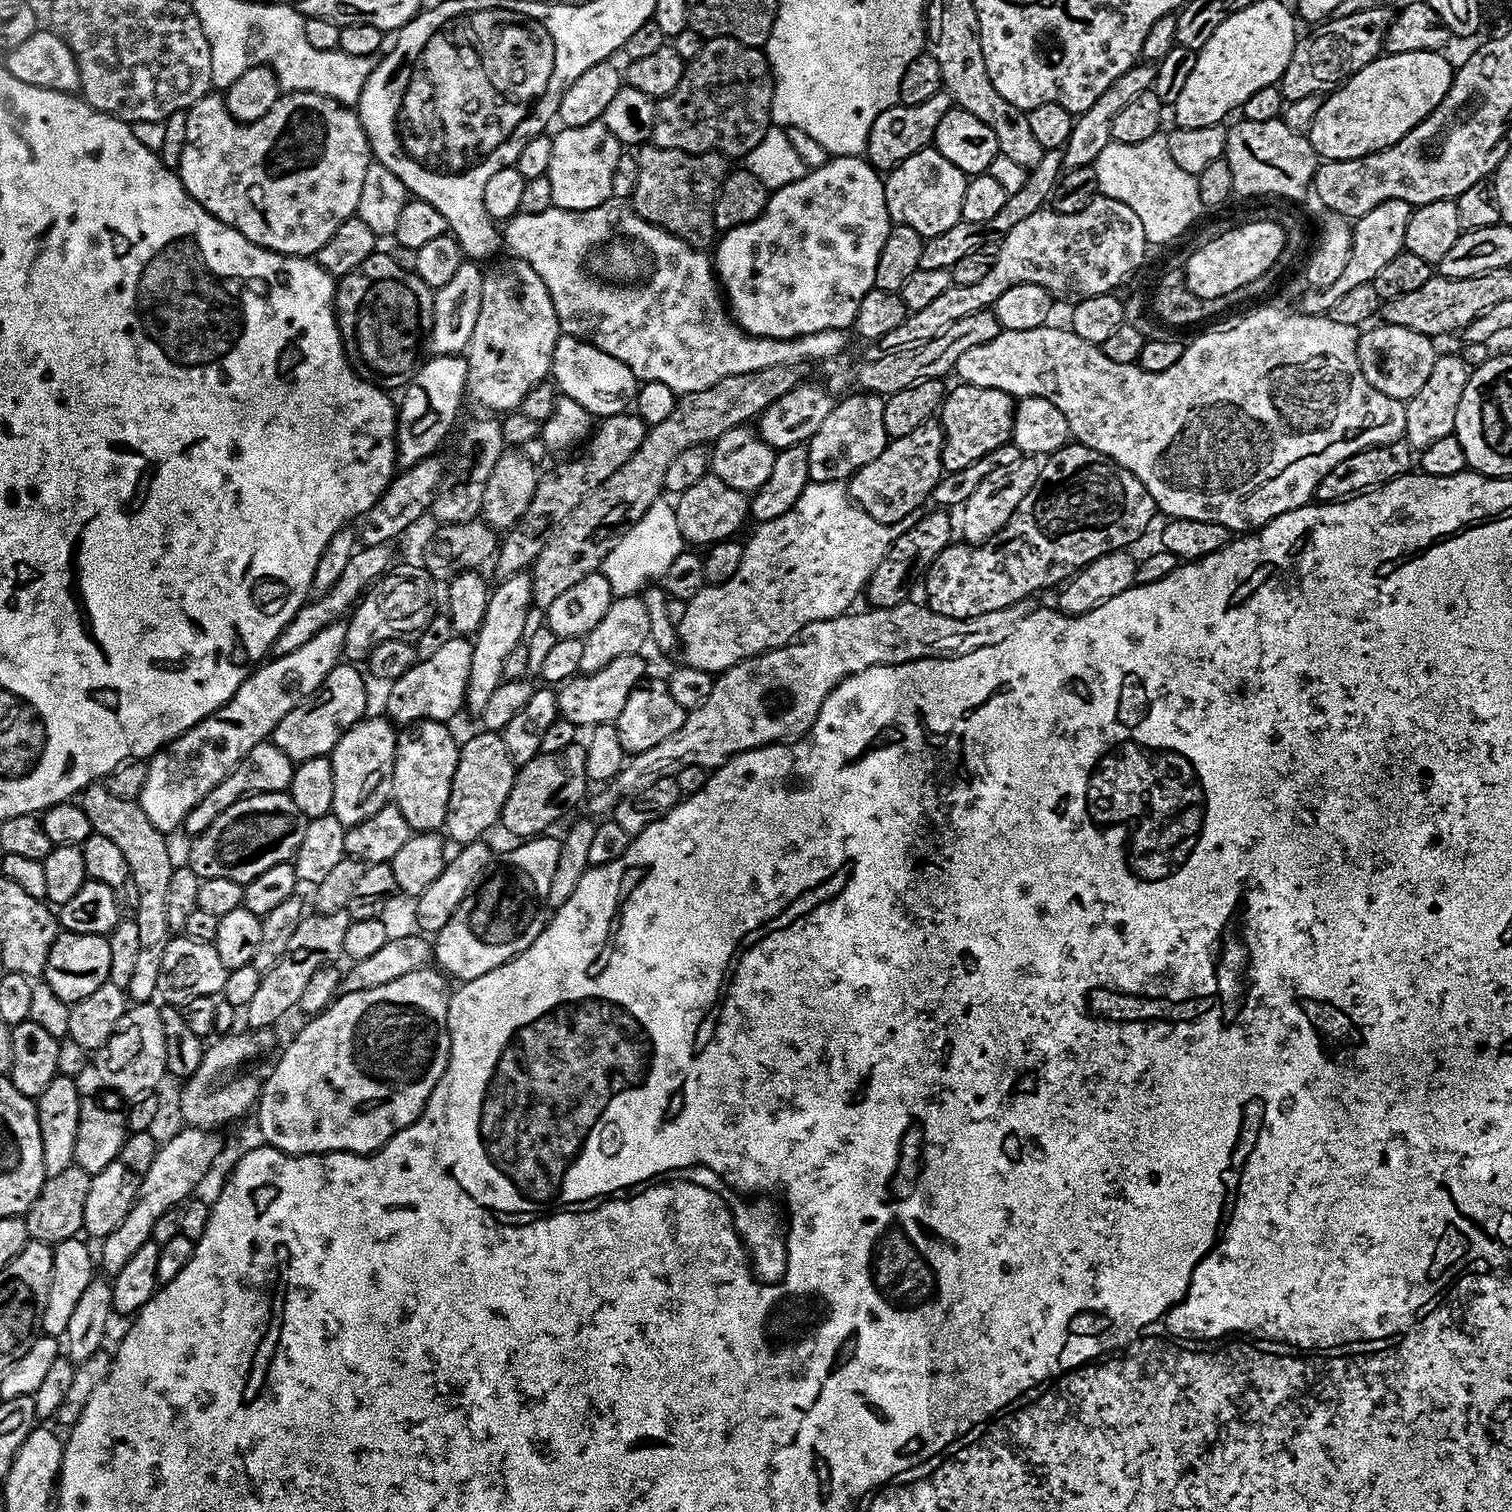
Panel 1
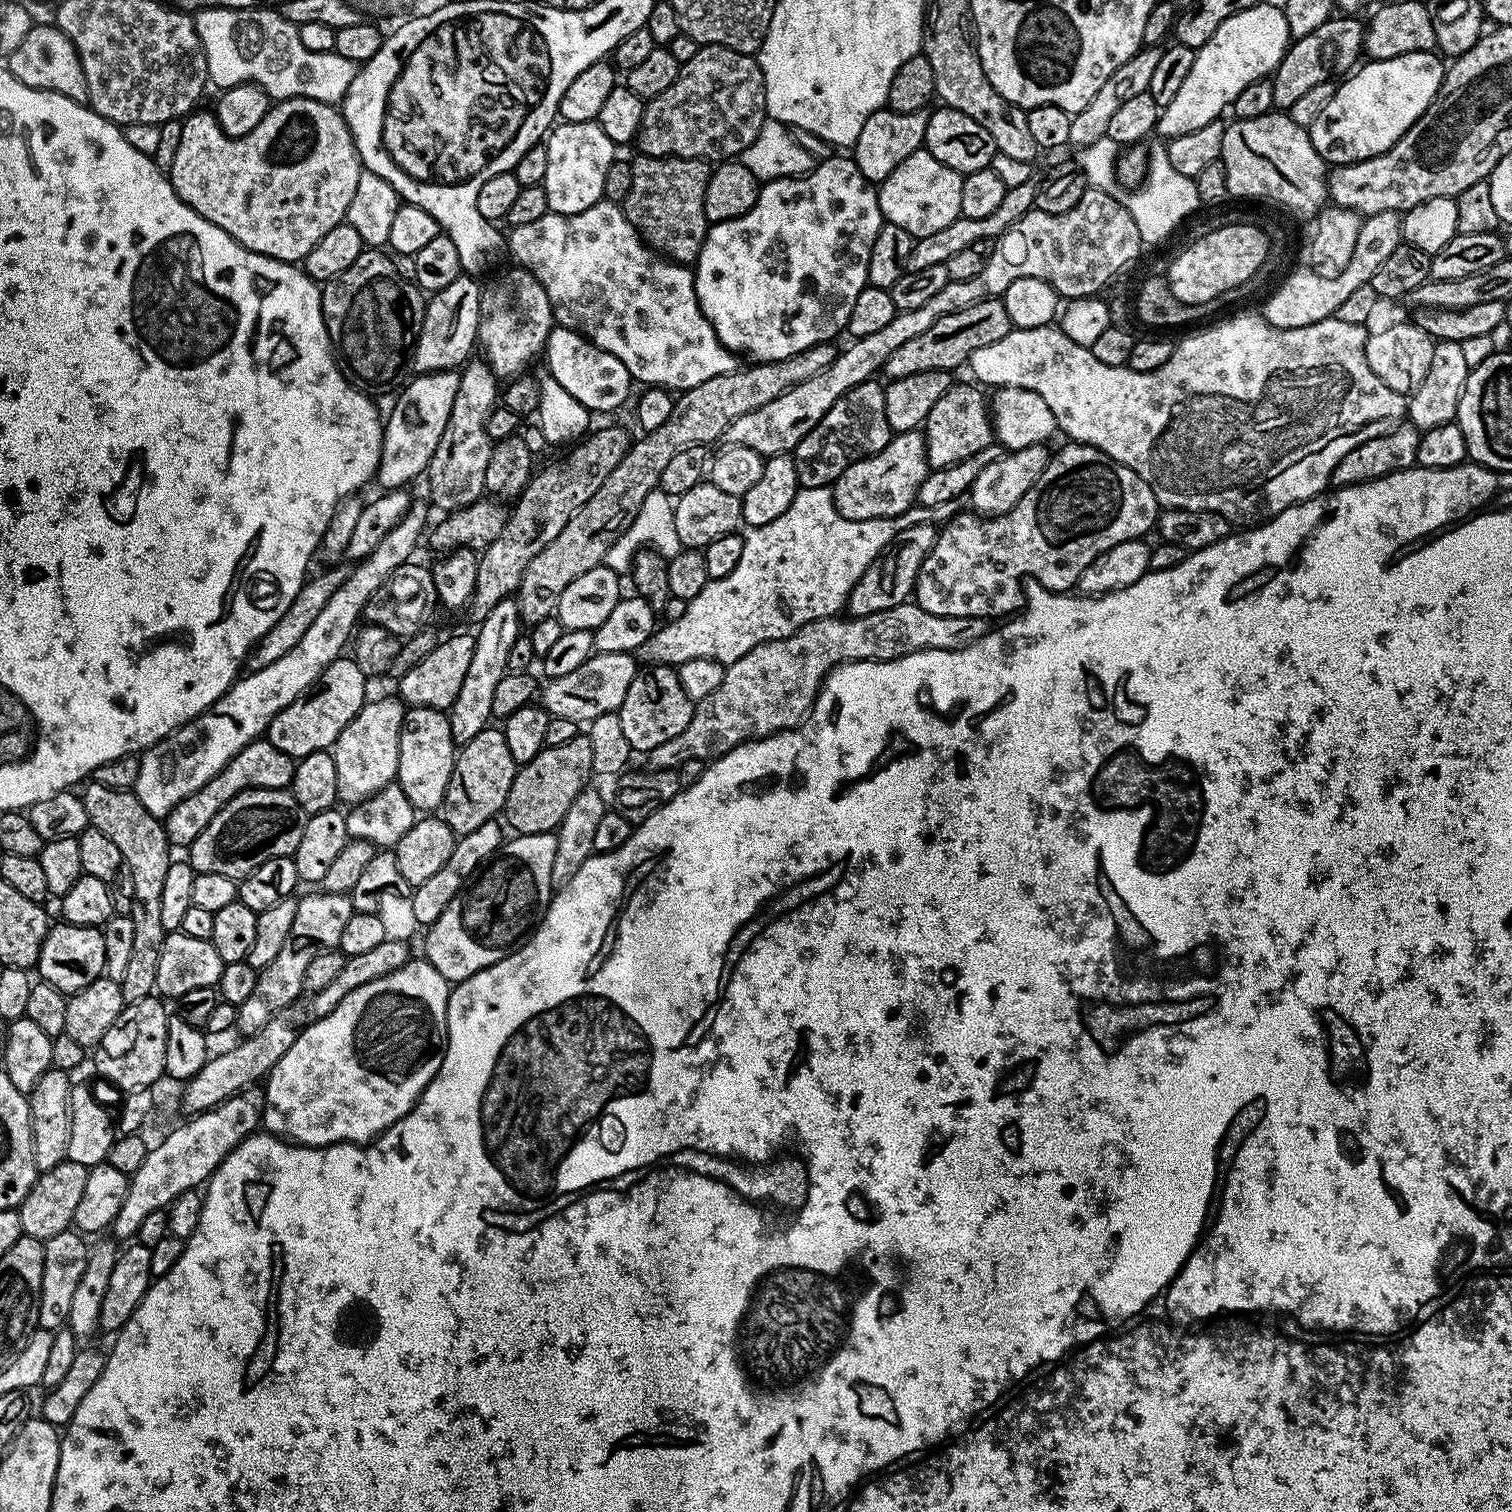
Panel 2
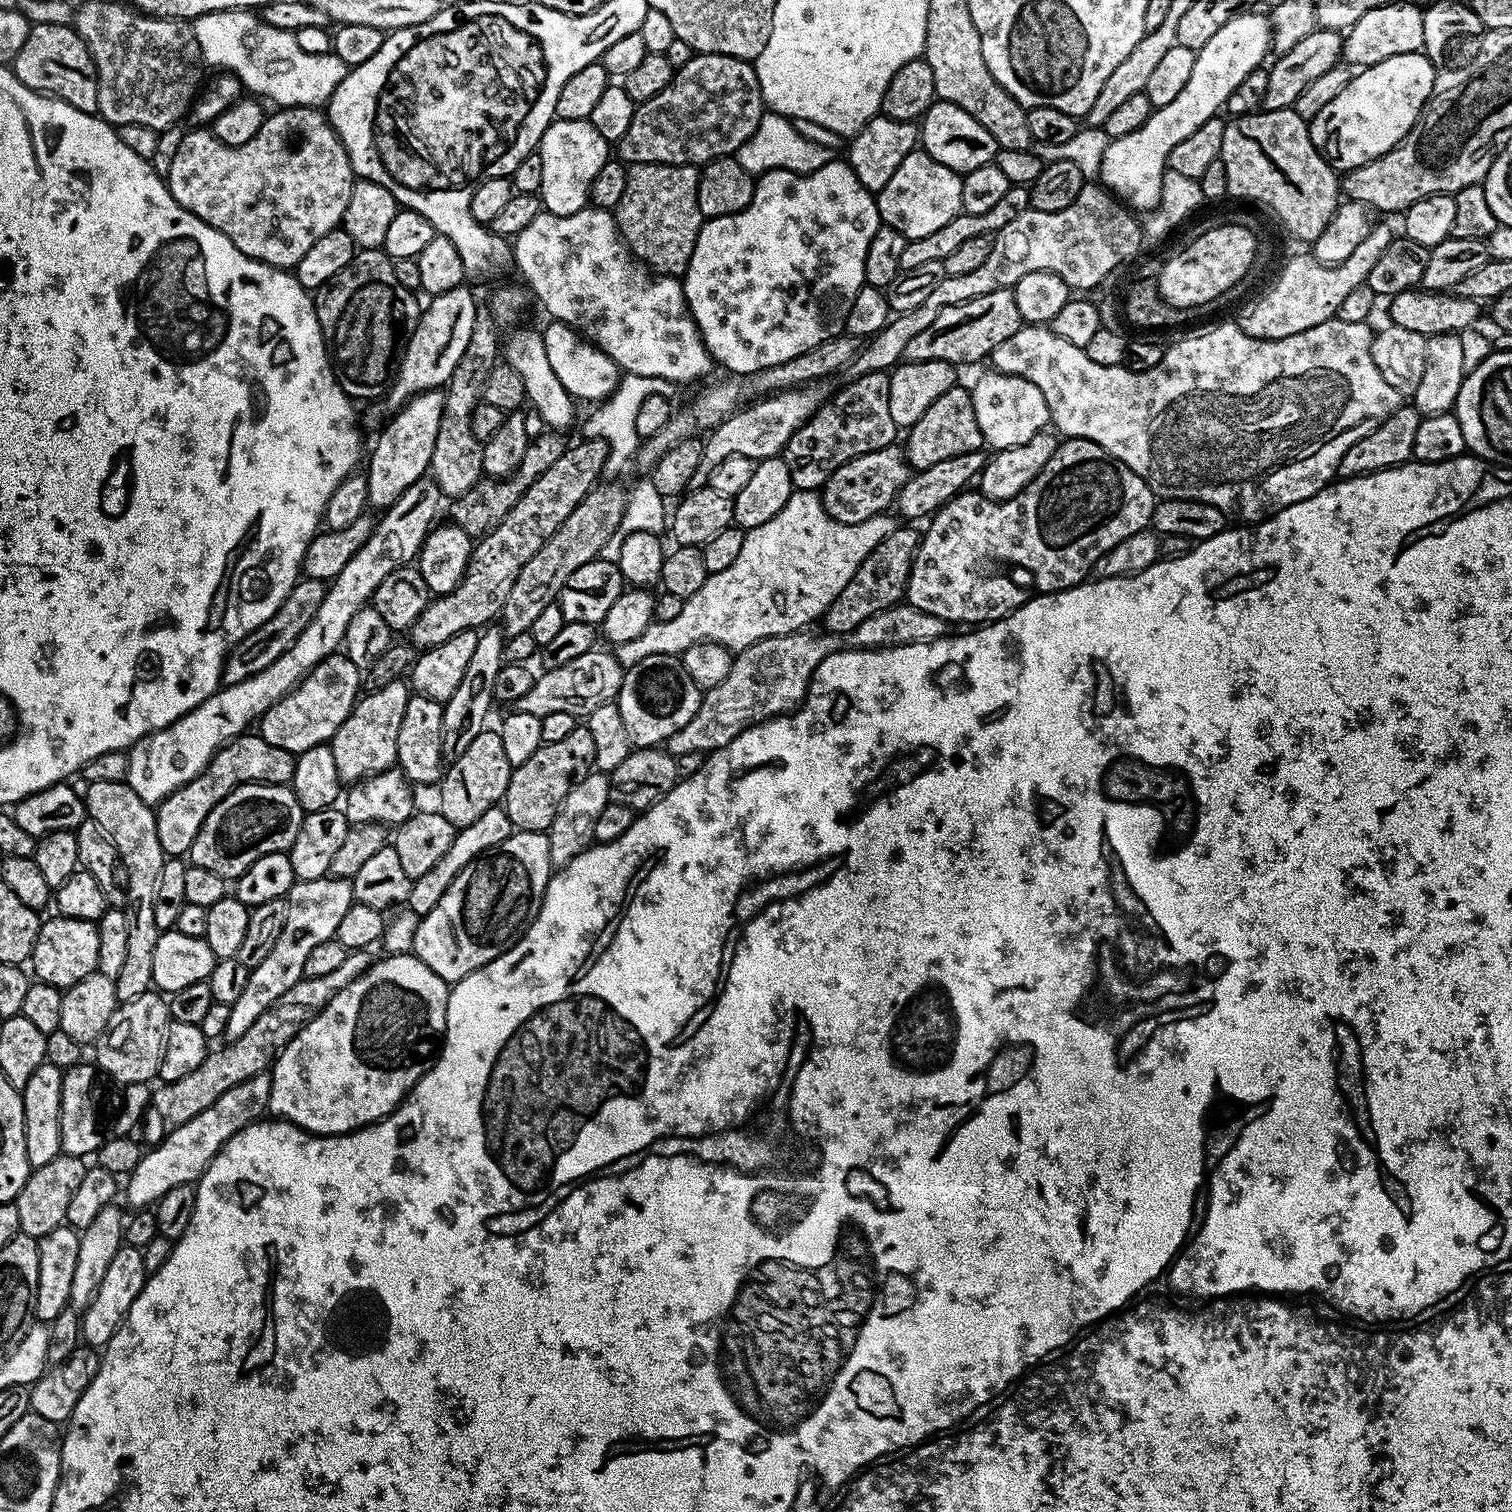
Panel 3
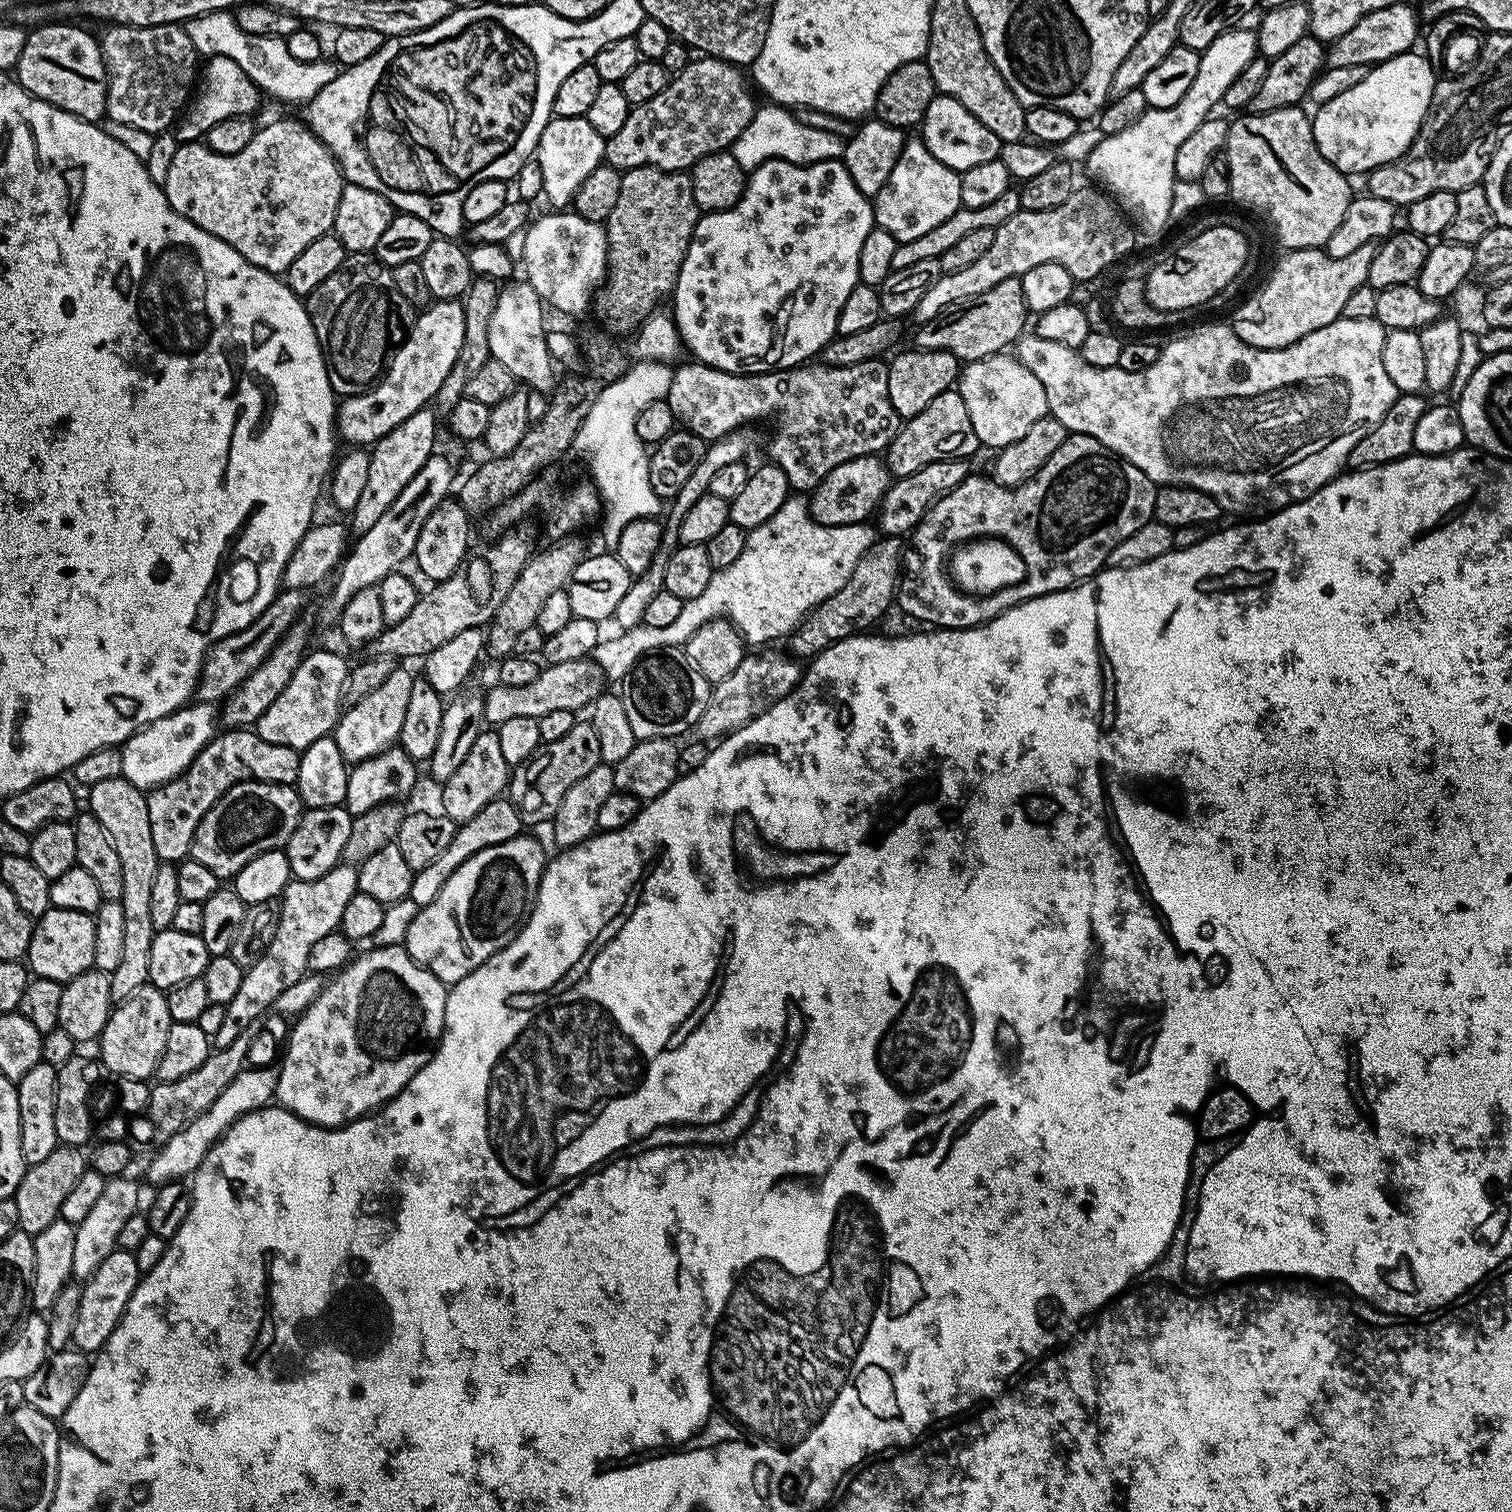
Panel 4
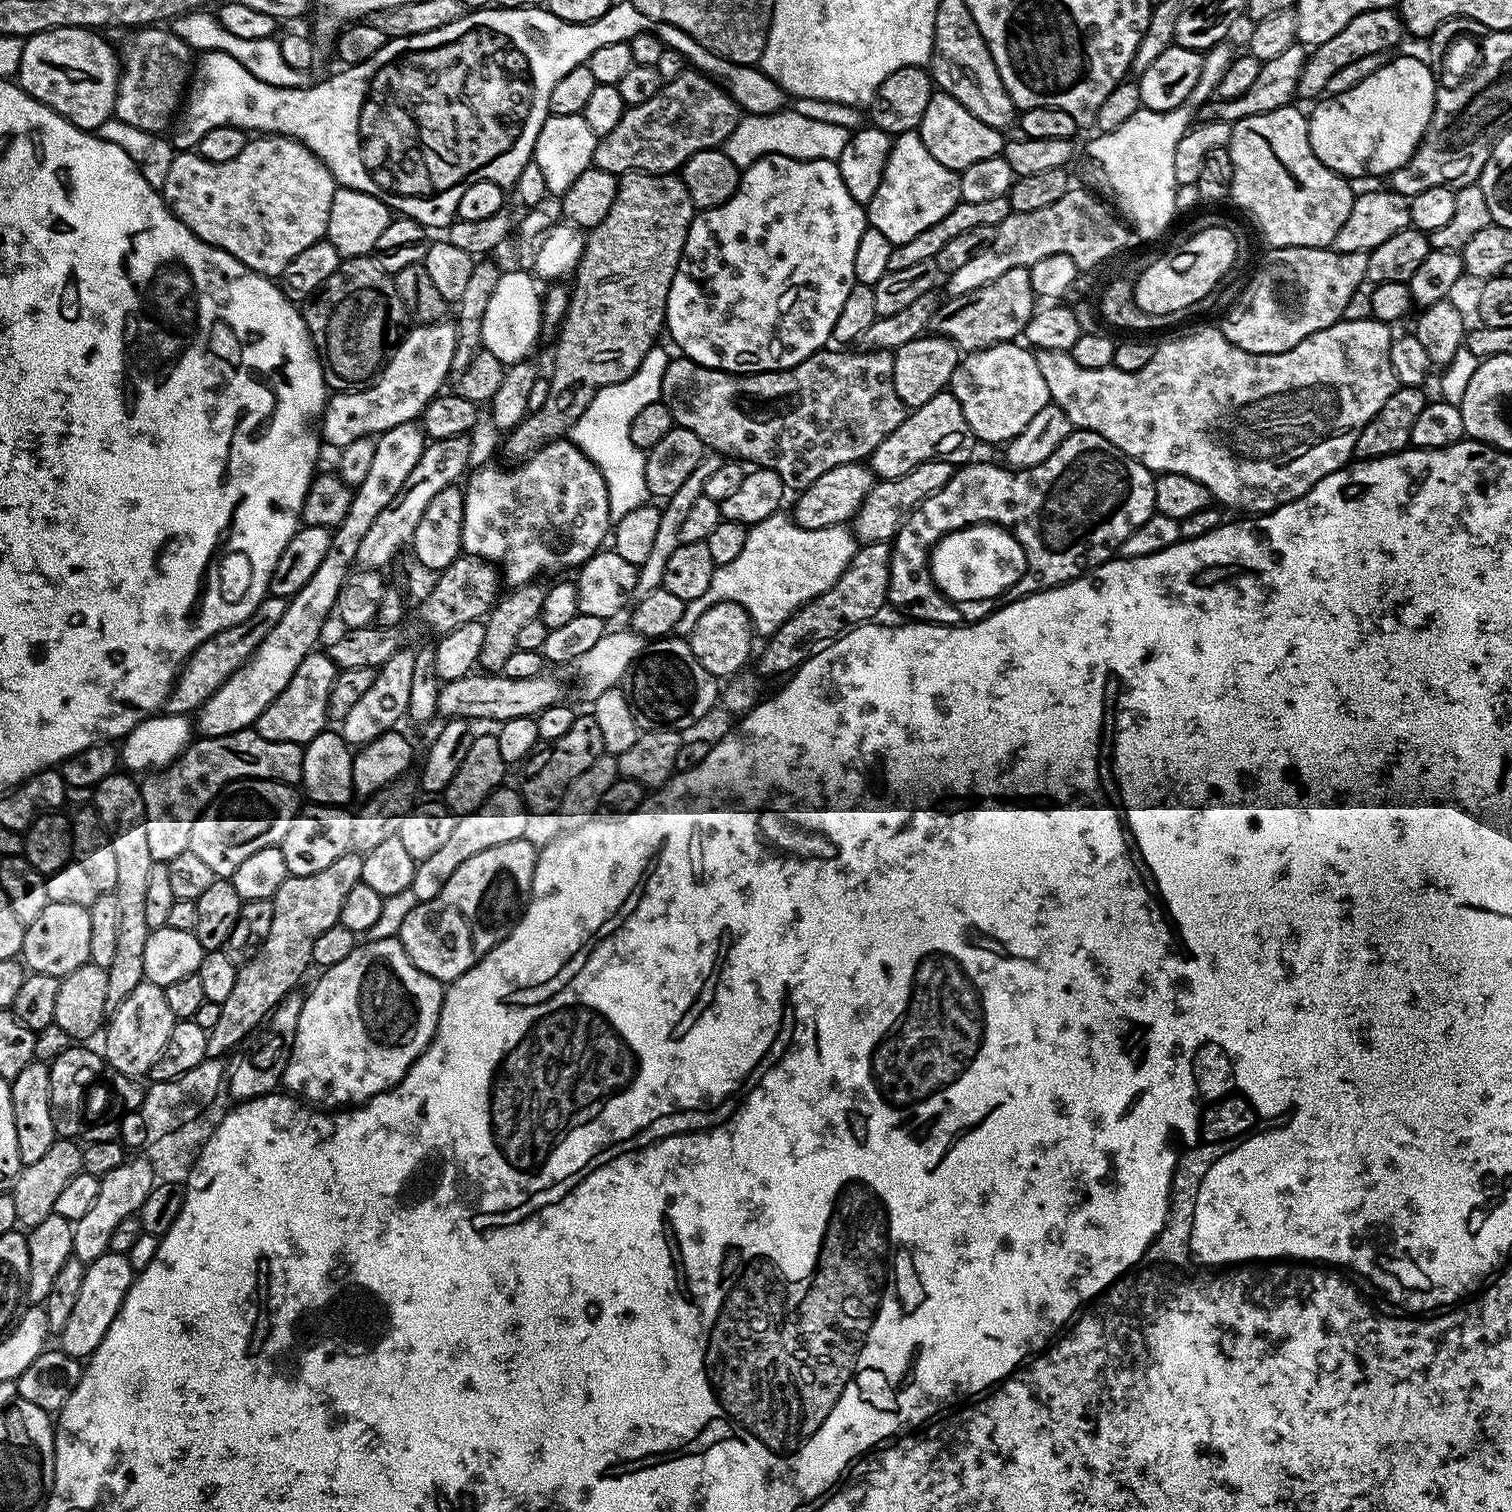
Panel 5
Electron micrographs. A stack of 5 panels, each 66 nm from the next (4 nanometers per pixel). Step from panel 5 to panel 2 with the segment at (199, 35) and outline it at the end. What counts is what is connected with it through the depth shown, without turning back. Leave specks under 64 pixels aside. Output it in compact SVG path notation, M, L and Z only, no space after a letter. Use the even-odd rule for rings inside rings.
M265 6L262 8L201 8L194 16L196 29L198 30L198 38L202 42L202 50L206 54L206 66L208 67L208 78L213 85L217 84L217 89L232 88L236 84L260 84L266 90L266 94L273 101L279 102L289 100L295 96L305 96L311 100L318 102L326 102L327 104L336 106L344 99L344 95L350 90L350 82L354 82L358 71L357 65L350 63L346 58L342 58L334 52L323 52L322 54L314 54L310 50L306 50L306 46L302 46L302 38L300 37L300 29L295 24L291 24L284 16L280 15L275 7Z

